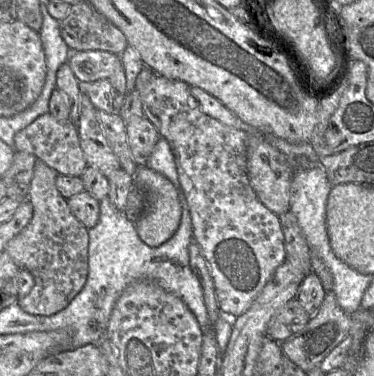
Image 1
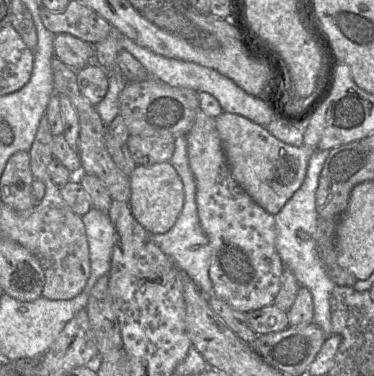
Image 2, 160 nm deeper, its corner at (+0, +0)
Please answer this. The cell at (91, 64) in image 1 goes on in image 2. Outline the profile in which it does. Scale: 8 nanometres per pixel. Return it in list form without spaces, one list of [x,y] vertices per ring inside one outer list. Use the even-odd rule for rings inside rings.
[[[56,34],[53,46],[55,57],[76,71],[94,62],[94,45],[70,34]]]

